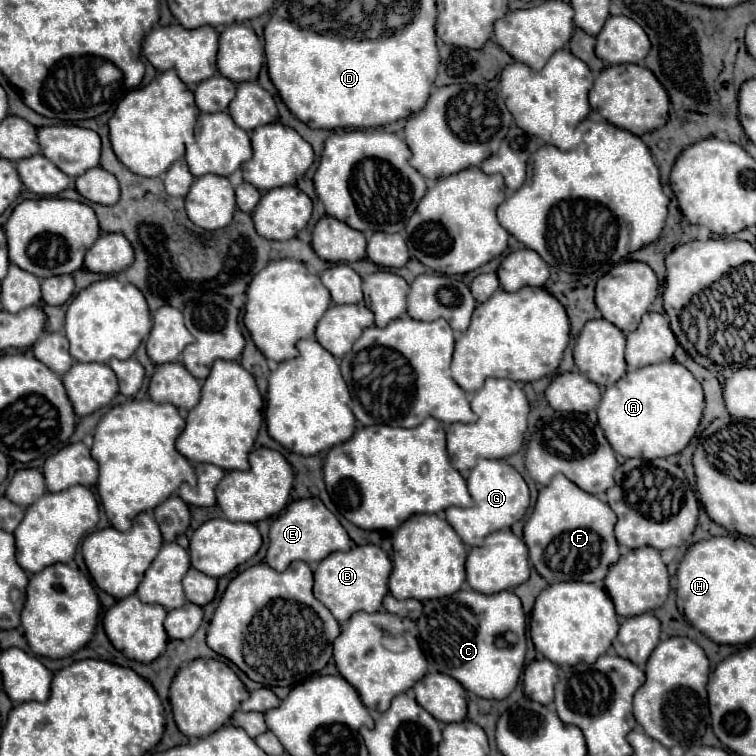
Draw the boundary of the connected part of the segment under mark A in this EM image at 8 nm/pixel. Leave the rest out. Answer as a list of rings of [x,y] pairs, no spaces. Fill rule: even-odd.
[[[662,362],[628,372],[614,386],[608,386],[602,394],[596,412],[598,412],[598,424],[602,426],[610,446],[614,446],[614,452],[618,452],[624,458],[654,460],[654,458],[674,456],[688,446],[690,438],[694,436],[700,424],[702,410],[704,410],[704,392],[702,386],[698,386],[698,380],[682,364]]]

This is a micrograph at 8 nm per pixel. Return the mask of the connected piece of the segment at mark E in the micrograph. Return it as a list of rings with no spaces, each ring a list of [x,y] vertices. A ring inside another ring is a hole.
[[[320,498],[294,500],[270,526],[270,544],[266,552],[266,564],[278,572],[286,570],[294,560],[314,564],[324,560],[332,552],[348,552],[352,540],[338,522],[338,518],[322,504]]]

